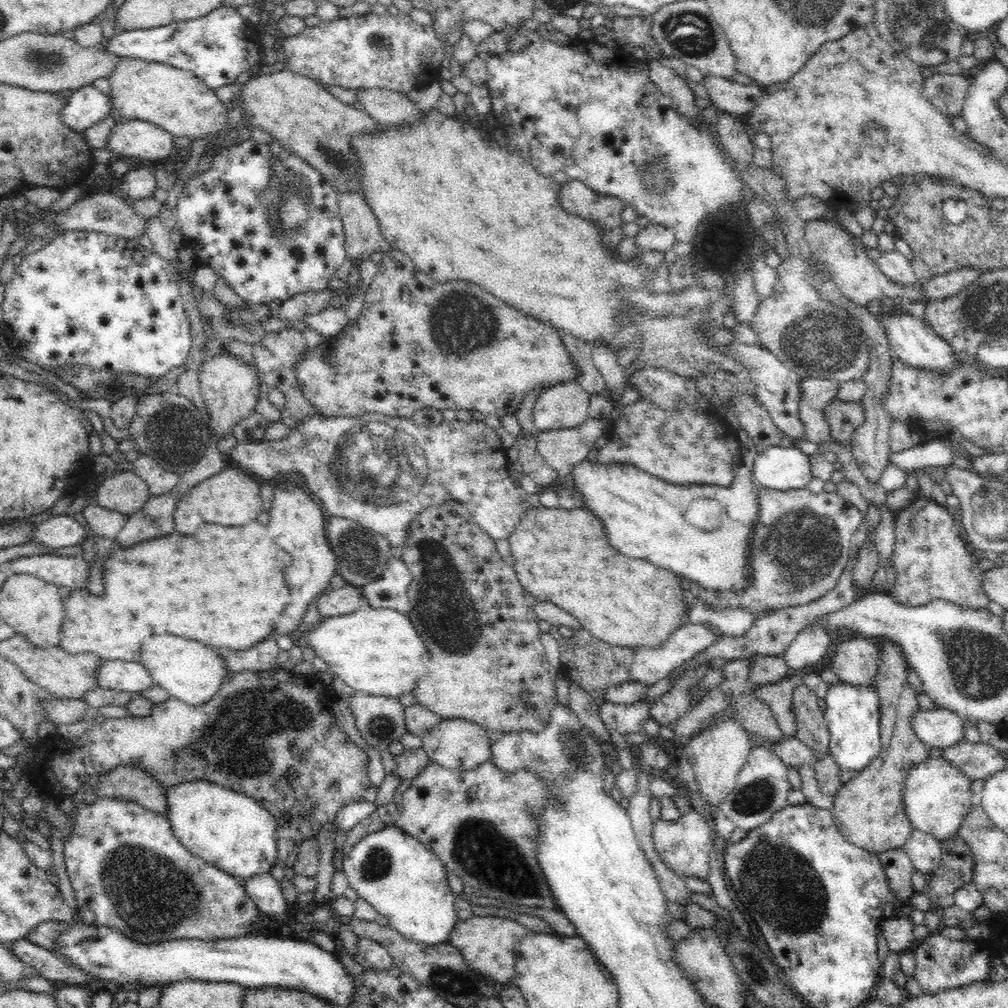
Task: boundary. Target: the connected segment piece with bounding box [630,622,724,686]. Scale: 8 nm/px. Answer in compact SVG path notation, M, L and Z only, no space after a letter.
M686 623L673 632L664 647L637 648L634 650L635 654L630 666L630 680L642 682L648 686L656 684L662 678L666 678L677 666L681 666L686 661L692 660L694 656L698 656L700 652L704 652L708 646L712 646L722 636L724 634L716 635L713 631L710 631L710 627L707 627L706 623Z

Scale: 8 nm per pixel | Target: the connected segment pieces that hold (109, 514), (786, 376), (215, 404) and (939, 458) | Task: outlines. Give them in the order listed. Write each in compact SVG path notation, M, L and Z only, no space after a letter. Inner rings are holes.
M96 504L86 505L81 512L86 519L87 528L94 532L96 538L104 537L112 541L115 541L128 518L127 515L104 509Z
M733 341L726 346L726 356L743 364L748 369L750 380L756 385L754 394L764 408L770 413L773 422L788 438L805 438L804 425L799 417L800 385L802 378L795 370L780 362L769 350L760 345L744 344Z
M225 349L203 359L199 367L199 387L209 414L210 429L216 437L222 438L231 434L236 423L255 411L254 407L260 394L258 369Z
M950 437L930 439L920 445L902 452L890 453L889 464L901 468L909 474L917 469L940 468L948 466L954 458Z

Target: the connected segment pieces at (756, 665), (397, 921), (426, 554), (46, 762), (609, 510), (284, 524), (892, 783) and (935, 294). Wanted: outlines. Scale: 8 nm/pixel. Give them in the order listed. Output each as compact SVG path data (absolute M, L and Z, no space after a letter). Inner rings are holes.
M780 655L758 657L754 662L749 662L749 667L748 684L750 687L780 682L790 677L792 672Z
M391 824L358 840L347 857L344 857L343 871L349 887L357 892L358 898L363 898L371 904L378 914L389 920L390 927L410 940L427 945L446 943L455 924L459 922L454 909L454 901L458 896L448 885L447 868L443 861L420 841L404 831L397 830Z
M454 500L448 502L446 507L433 507L421 514L415 520L412 527L411 536L406 547L402 548L401 560L407 565L408 571L412 574L411 586L407 590L411 610L407 612L407 617L415 628L420 628L420 636L428 640L428 650L433 654L432 660L428 660L428 674L422 678L416 686L413 696L418 704L431 710L440 718L462 719L472 721L485 727L488 731L496 731L501 734L514 734L514 732L532 731L539 733L552 720L552 712L556 704L556 672L557 669L550 665L546 657L546 652L540 640L540 629L533 607L526 603L524 588L518 583L515 571L500 556L495 541L490 539L480 527L476 525L473 517L461 504Z
M284 668L238 672L232 674L224 682L222 690L204 704L188 705L170 697L154 704L148 716L110 718L99 715L93 720L91 728L80 737L71 740L59 736L46 738L44 744L34 748L31 770L24 776L34 782L38 796L74 796L88 781L90 774L103 775L119 766L147 769L168 788L188 781L224 785L259 801L278 818L285 812L291 814L291 821L276 830L276 865L283 869L292 868L299 858L303 840L315 837L324 824L334 823L337 812L343 806L362 801L364 792L372 787L367 773L367 754L346 738L340 728L334 728L330 712L333 695L330 685L324 685L318 677L308 682L305 680L308 677L298 676ZM290 769L296 771L294 780L287 780L285 776Z
M742 428L737 431L737 437L743 465L739 468L734 482L726 488L716 485L676 486L631 465L595 466L595 463L584 459L572 466L573 491L583 493L586 509L604 522L608 541L618 552L624 552L624 556L648 560L657 567L665 568L665 571L698 584L706 591L716 594L742 594L752 584L748 546L754 526L761 518L761 506L758 501L760 485L752 477L754 461L758 454L757 444Z
M282 480L278 482L278 486L274 486L273 496L269 510L270 522L266 526L268 534L272 536L272 540L280 546L280 549L292 554L295 560L300 560L290 566L292 572L288 572L288 580L292 580L296 588L292 588L292 596L290 596L292 600L288 608L284 608L284 618L276 620L273 632L274 634L291 635L302 622L302 616L308 610L308 606L312 604L312 600L330 590L331 578L337 571L337 558L331 546L326 542L327 527L324 516L327 514L322 512L320 502L310 492L306 492L298 482Z
M880 642L883 661L874 682L880 699L881 751L871 763L836 792L831 806L840 834L852 844L876 853L903 848L913 831L903 805L904 786L912 768L930 758L930 748L919 739L912 720L919 712L918 693L906 681L909 664L903 651L893 642Z
M960 268L960 270L950 270L933 277L926 283L926 293L930 295L932 301L942 300L942 298L956 296L963 288L978 280L988 270L979 268Z

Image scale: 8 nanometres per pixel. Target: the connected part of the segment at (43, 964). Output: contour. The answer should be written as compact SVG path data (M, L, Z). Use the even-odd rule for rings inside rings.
M26 938L11 942L8 945L14 949L14 953L18 955L20 960L32 965L37 974L50 982L58 980L58 982L66 982L66 984L77 986L95 980L93 976L80 972L79 968L75 968L65 958L58 956L53 949L36 946L28 942Z

